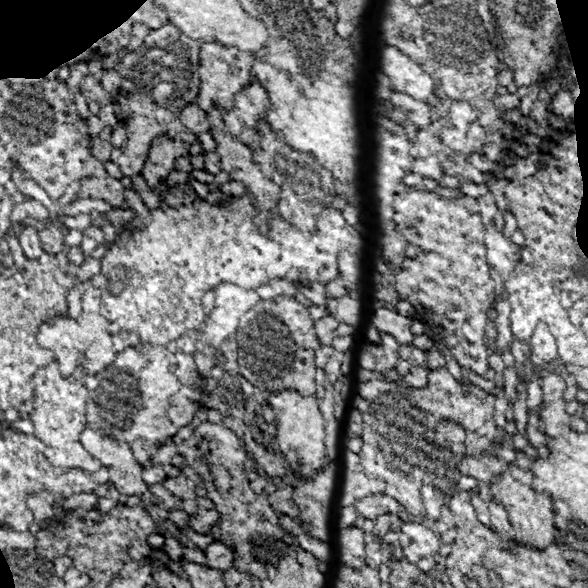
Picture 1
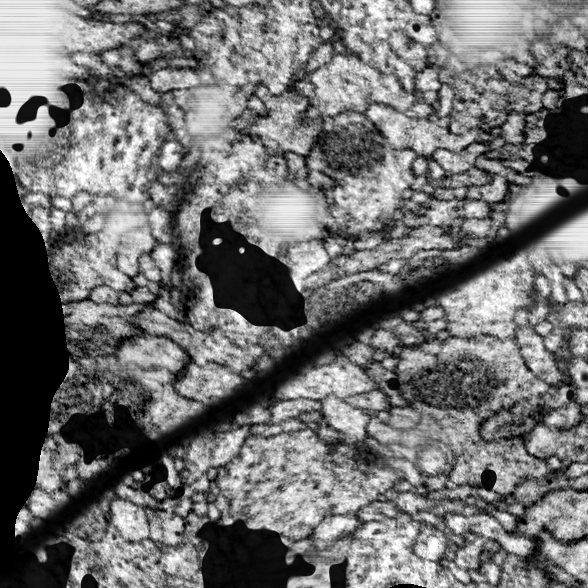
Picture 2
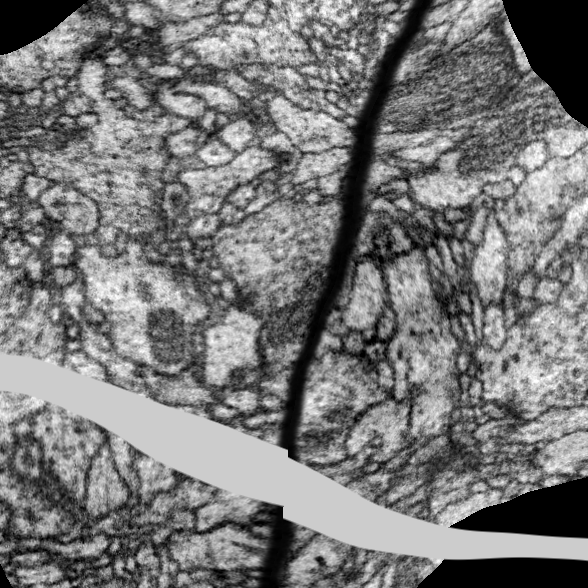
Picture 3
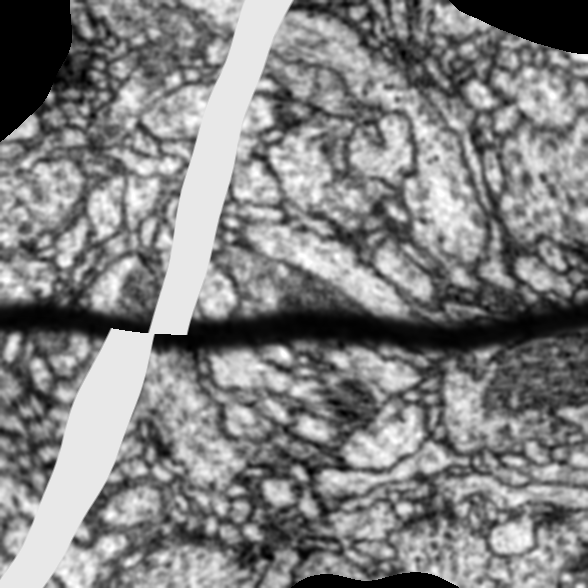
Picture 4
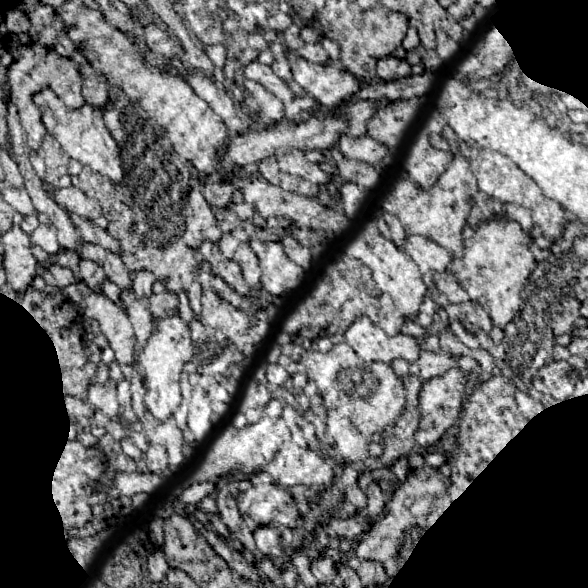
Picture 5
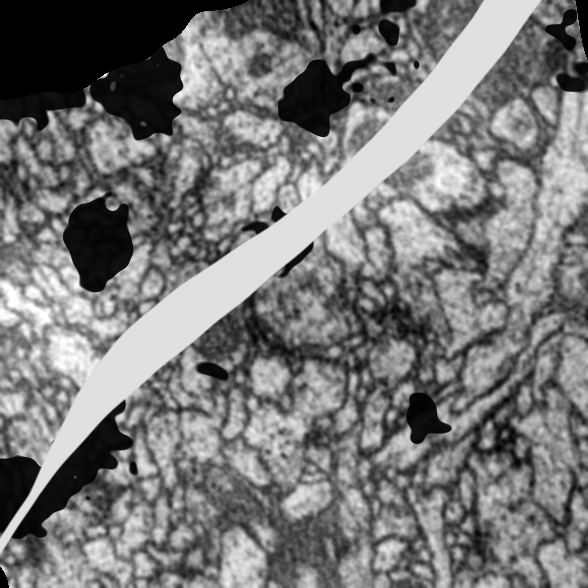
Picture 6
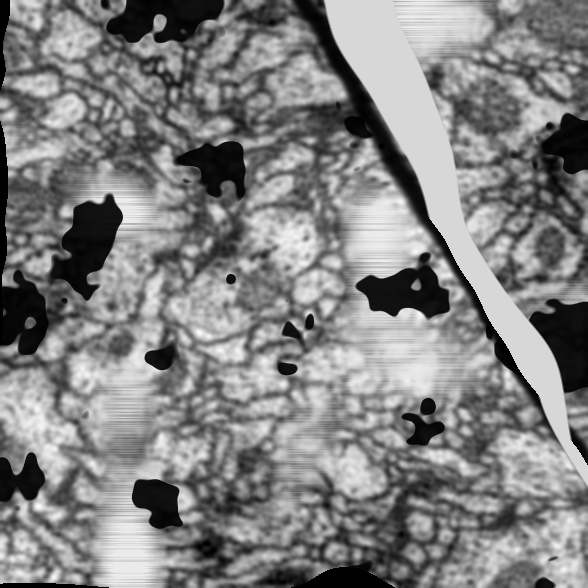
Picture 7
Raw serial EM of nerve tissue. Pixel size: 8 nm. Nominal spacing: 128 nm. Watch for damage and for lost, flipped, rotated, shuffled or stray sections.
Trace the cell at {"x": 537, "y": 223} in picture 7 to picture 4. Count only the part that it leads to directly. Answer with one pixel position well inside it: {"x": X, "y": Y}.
{"x": 103, "y": 204}

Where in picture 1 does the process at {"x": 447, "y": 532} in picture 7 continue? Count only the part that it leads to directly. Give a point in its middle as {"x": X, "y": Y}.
{"x": 545, "y": 351}

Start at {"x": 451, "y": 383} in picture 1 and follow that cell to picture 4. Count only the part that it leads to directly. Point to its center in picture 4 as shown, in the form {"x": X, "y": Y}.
{"x": 183, "y": 418}

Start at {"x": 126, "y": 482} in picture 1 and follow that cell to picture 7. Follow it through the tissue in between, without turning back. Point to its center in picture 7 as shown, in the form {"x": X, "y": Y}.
{"x": 499, "y": 110}

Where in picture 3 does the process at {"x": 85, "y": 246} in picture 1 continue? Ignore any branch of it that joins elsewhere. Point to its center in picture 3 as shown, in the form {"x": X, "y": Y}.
{"x": 493, "y": 329}

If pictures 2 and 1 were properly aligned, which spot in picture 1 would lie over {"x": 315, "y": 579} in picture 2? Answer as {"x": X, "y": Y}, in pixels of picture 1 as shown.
{"x": 541, "y": 236}

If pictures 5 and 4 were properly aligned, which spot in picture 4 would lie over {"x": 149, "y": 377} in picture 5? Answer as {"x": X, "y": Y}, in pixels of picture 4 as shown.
{"x": 362, "y": 473}

